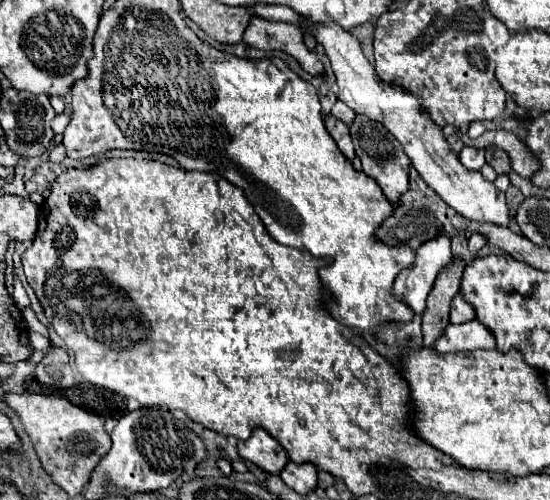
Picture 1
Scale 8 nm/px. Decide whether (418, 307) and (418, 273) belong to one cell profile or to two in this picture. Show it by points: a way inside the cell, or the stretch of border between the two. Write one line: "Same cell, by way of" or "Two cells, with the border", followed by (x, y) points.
Same cell, by way of (419, 290)

